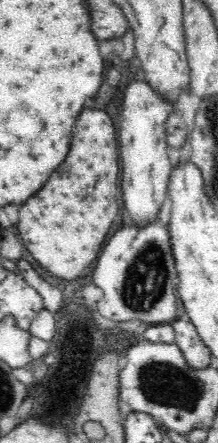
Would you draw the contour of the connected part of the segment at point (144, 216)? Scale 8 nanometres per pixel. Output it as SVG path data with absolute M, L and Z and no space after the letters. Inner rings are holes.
M146 81L132 82L124 89L123 118L119 131L121 145L121 191L127 217L137 229L143 229L157 221L168 194L168 179L172 172L167 155L164 123L173 111L173 105L165 103Z

